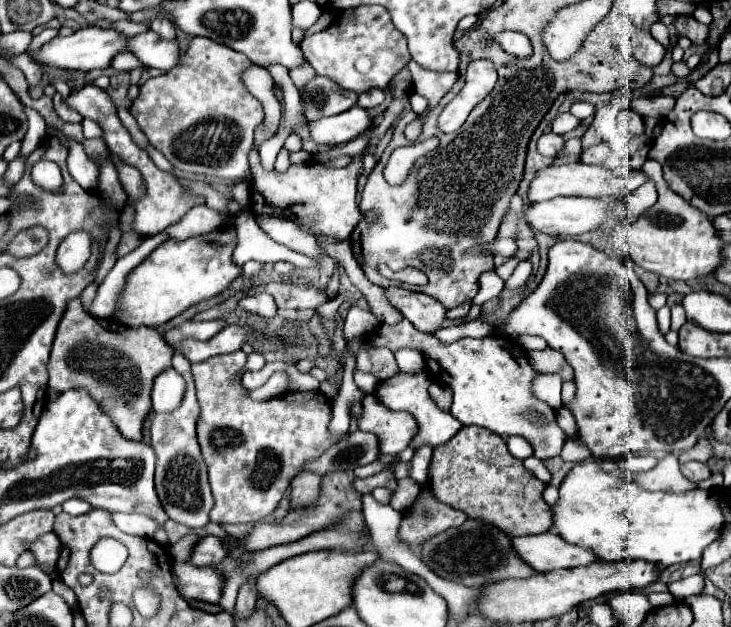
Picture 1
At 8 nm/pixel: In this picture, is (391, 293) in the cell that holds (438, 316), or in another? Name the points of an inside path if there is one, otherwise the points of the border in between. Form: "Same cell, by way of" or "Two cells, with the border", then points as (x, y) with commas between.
Same cell, by way of (415, 304), (392, 294)

